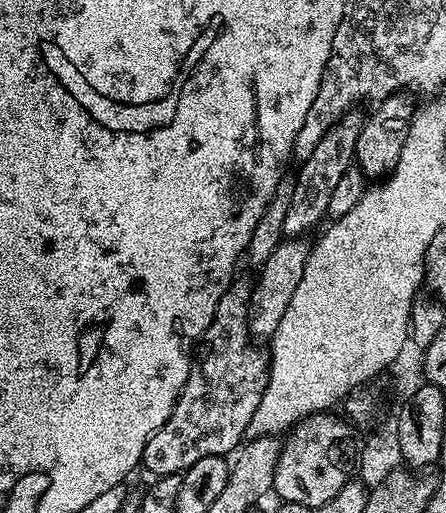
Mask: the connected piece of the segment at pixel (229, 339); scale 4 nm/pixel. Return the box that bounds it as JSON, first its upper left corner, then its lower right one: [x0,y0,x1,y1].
[142,279,269,478]

